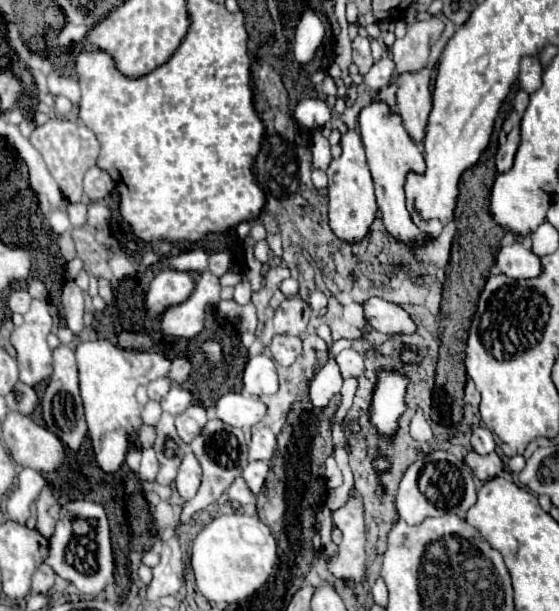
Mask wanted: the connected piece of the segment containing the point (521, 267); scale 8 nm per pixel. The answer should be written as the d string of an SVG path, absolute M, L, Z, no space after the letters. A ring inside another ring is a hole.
M520 241L500 249L496 257L496 267L510 279L534 279L542 273L540 257L526 249Z

